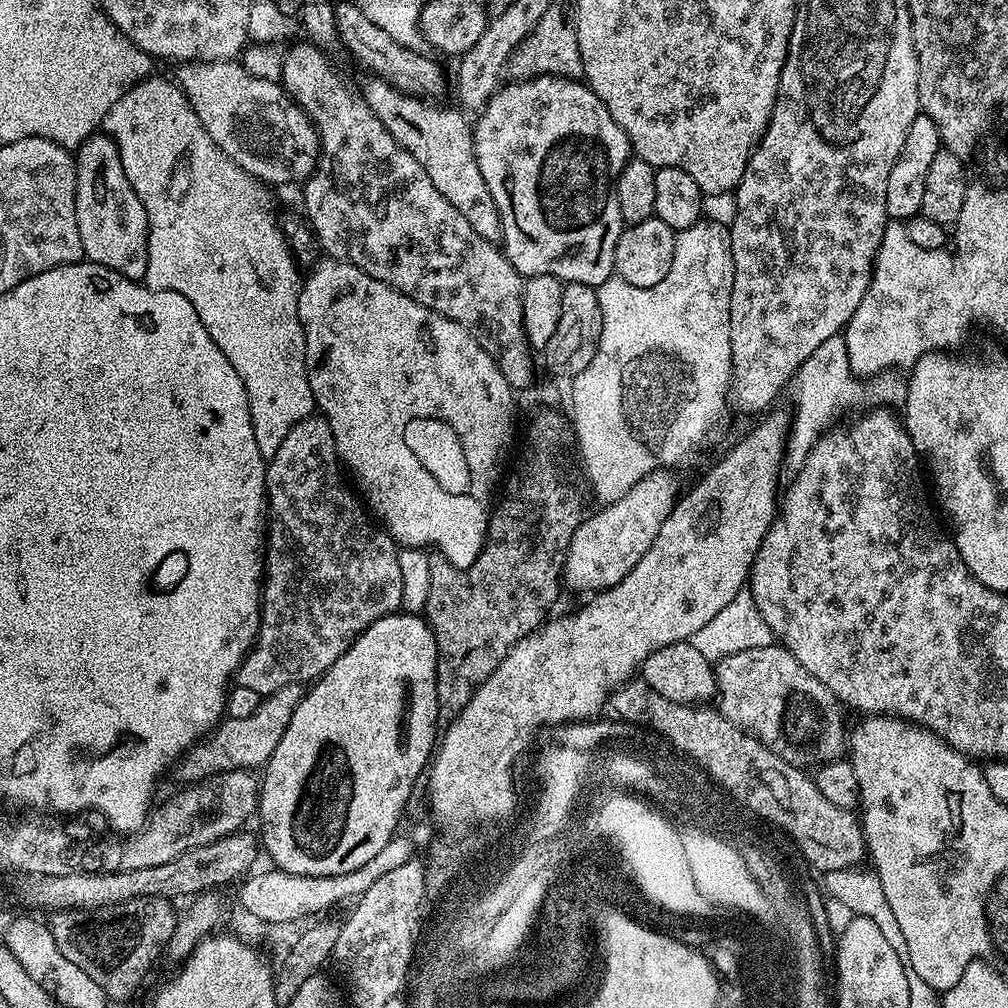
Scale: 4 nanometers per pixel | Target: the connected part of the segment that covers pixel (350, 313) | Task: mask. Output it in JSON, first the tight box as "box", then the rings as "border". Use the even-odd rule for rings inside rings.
{"box":[298,259,516,568],"border":[[[323,259],[317,262],[316,269],[309,276],[307,273],[303,277],[298,298],[298,314],[300,324],[304,328],[304,369],[308,371],[308,381],[312,396],[316,399],[316,408],[330,422],[330,430],[334,430],[334,442],[341,465],[347,469],[350,476],[352,471],[351,479],[360,483],[359,491],[371,515],[379,521],[397,545],[435,550],[454,566],[468,568],[474,558],[478,558],[484,539],[488,536],[488,517],[494,504],[492,483],[496,480],[496,467],[499,466],[500,455],[503,454],[504,447],[511,442],[512,431],[516,428],[516,400],[512,397],[515,396],[514,389],[506,382],[502,370],[498,370],[494,358],[490,358],[490,354],[486,354],[486,350],[478,346],[476,339],[458,321],[422,306],[413,296],[402,294],[397,288],[366,274],[358,266],[348,264],[344,260]]]}

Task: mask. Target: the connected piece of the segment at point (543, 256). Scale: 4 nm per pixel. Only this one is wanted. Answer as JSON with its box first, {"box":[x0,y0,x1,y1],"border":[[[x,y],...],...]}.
{"box":[472,76,630,288],"border":[[[534,76],[508,82],[497,88],[496,93],[488,99],[488,105],[477,116],[480,117],[474,120],[472,129],[474,154],[478,158],[478,170],[482,170],[482,178],[486,178],[486,186],[490,186],[490,194],[494,194],[494,206],[498,206],[498,214],[504,231],[502,251],[514,266],[514,270],[518,270],[525,278],[538,274],[550,274],[567,283],[585,284],[591,288],[610,279],[616,267],[614,254],[622,231],[616,197],[616,179],[620,177],[620,171],[624,169],[630,158],[628,138],[622,126],[618,126],[618,122],[610,118],[610,110],[606,110],[606,106],[595,96],[587,83],[579,79],[566,76]]]}

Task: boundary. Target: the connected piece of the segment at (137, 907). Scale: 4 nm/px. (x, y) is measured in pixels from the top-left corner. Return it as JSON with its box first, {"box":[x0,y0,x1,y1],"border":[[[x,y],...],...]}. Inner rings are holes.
{"box":[50,896,178,1002],"border":[[[139,896],[105,908],[65,908],[51,913],[50,927],[58,950],[62,950],[62,954],[66,954],[74,966],[79,966],[85,974],[90,974],[90,978],[102,986],[109,1001],[116,1002],[126,999],[147,978],[152,963],[159,956],[161,958],[177,923],[178,912],[172,909],[172,904],[173,901],[166,896]]]}

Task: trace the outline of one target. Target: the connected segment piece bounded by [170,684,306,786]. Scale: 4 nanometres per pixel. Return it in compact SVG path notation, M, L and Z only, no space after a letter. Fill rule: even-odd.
M303 684L282 686L282 690L274 690L274 694L263 697L254 714L247 718L228 716L221 719L207 736L197 740L172 765L170 776L177 780L177 785L183 786L220 772L263 769L274 750L278 750L278 742L282 742L282 734L286 734L286 726L290 726L290 718L294 718L294 710L298 710L298 702L302 702L305 691Z

